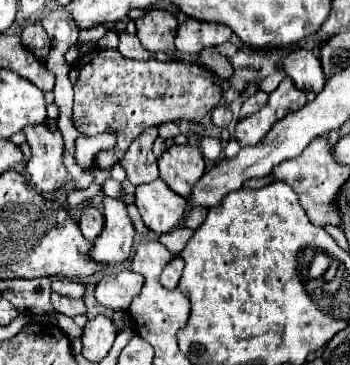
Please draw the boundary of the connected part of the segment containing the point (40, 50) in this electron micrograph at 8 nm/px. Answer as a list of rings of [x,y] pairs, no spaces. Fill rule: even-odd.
[[[41,24],[25,26],[21,32],[21,40],[23,40],[23,44],[27,44],[27,48],[31,48],[31,52],[35,52],[35,56],[47,56],[49,54],[51,38],[45,34]]]

